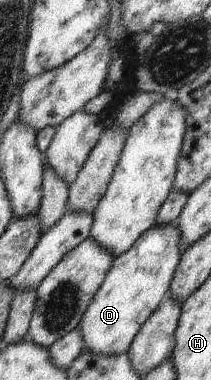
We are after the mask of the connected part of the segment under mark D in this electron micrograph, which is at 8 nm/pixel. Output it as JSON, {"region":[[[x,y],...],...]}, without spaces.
{"region":[[[173,223],[165,226],[155,224],[148,231],[145,231],[125,254],[114,259],[110,271],[106,274],[100,289],[94,295],[92,303],[84,312],[77,328],[82,336],[84,352],[88,351],[92,354],[105,356],[127,353],[142,324],[150,319],[150,316],[160,307],[160,304],[168,295],[173,273],[181,258],[179,239],[179,229]]]}

